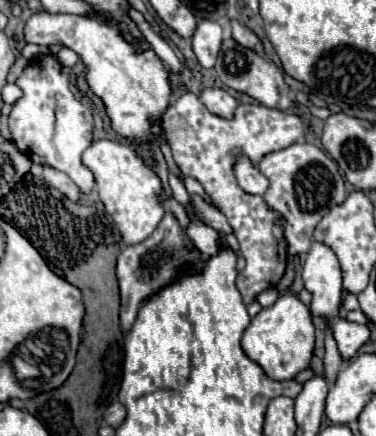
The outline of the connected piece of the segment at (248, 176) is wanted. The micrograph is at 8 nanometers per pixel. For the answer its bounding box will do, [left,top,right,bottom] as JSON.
[234,155,268,195]

